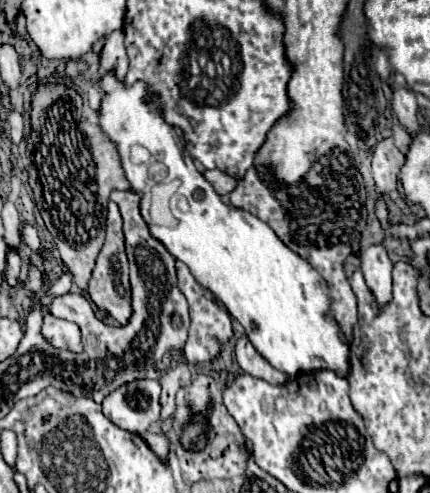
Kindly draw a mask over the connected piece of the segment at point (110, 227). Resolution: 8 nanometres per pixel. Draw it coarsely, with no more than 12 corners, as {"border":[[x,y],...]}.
{"border":[[108,206],[106,242],[88,294],[118,324],[132,316],[122,218]]}

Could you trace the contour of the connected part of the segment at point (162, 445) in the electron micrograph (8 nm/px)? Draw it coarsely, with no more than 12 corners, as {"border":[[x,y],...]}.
{"border":[[160,430],[144,434],[150,450],[166,464],[170,440]]}

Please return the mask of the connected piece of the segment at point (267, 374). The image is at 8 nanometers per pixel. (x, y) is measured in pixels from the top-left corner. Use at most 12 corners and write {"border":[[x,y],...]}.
{"border":[[246,336],[236,342],[240,368],[270,384],[288,382],[272,368]]}

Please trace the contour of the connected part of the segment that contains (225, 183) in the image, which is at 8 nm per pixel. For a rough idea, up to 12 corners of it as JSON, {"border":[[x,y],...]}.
{"border":[[206,170],[206,180],[220,196],[234,190],[236,180],[220,170]]}

